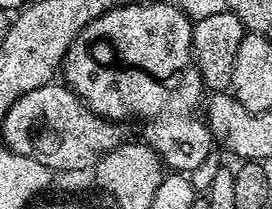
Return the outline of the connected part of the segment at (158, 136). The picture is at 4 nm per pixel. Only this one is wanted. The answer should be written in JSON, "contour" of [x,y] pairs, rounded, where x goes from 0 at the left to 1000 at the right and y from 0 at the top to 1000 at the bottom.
{"contour":[[[294,148],[235,258],[232,392],[268,435],[301,445],[309,507],[379,569],[445,579],[441,569],[471,569],[482,550],[544,565],[537,679],[570,713],[607,804],[647,828],[728,809],[728,789],[743,789],[743,770],[783,737],[787,670],[746,565],[691,569],[691,512],[706,512],[706,474],[691,474],[691,493],[662,493],[662,474],[592,383],[511,340],[507,325],[452,311],[393,321],[390,306],[364,301],[338,268],[338,225],[346,244],[346,191],[316,153]]]}

